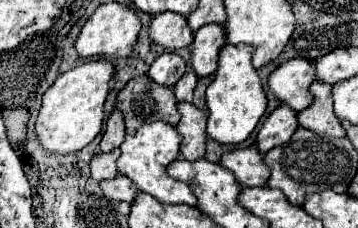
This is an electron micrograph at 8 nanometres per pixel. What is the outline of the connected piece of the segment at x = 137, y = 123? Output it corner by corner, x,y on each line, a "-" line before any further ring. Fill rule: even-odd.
151,77
131,79
117,95
117,109
125,117
127,133
135,133
149,121
165,121
177,125
181,115
173,87
161,87

